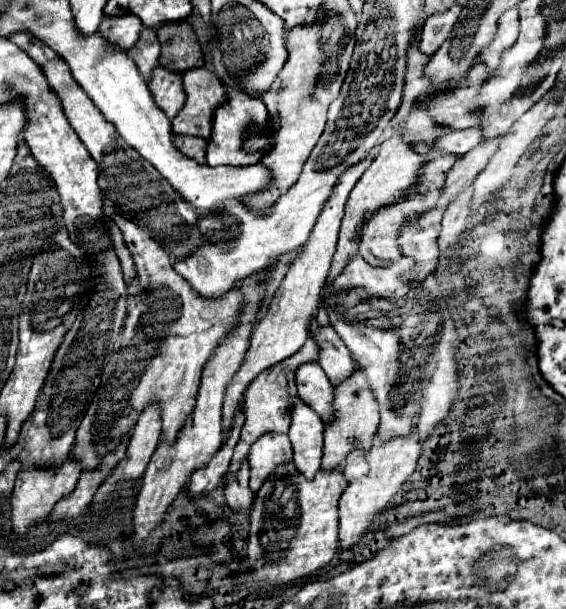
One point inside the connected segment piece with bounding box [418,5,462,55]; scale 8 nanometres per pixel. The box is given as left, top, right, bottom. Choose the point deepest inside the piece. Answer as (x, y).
(436, 29)

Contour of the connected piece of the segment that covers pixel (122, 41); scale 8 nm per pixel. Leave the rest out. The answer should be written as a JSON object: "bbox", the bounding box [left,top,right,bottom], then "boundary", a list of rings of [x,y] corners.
{"bbox":[100,13,144,49],"boundary":[[[132,13],[120,17],[104,17],[100,23],[100,31],[104,33],[104,37],[116,41],[116,45],[120,45],[122,49],[130,49],[132,45],[136,45],[142,29],[144,23]]]}

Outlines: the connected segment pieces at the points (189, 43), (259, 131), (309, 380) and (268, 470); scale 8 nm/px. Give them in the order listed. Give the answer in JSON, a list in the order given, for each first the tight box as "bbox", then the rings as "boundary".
[{"bbox":[158,21,202,73],"boundary":[[[168,21],[158,27],[158,41],[162,45],[160,65],[182,73],[184,69],[202,67],[202,51],[188,21]]]},{"bbox":[208,93,274,167],"boundary":[[[228,93],[226,103],[220,105],[220,109],[216,109],[214,113],[214,127],[212,127],[212,137],[208,141],[208,165],[210,167],[218,167],[218,165],[234,165],[234,167],[244,167],[244,165],[254,165],[258,163],[270,149],[272,143],[266,149],[260,151],[248,151],[244,147],[246,137],[250,135],[260,135],[266,139],[274,137],[272,131],[272,117],[268,115],[266,105],[260,99],[254,97],[246,97],[246,93]]]},{"bbox":[296,365,334,425],"boundary":[[[302,365],[296,371],[298,395],[300,399],[314,409],[324,425],[334,423],[334,387],[328,381],[320,365]]]},{"bbox":[248,433,292,493],"boundary":[[[268,433],[260,437],[256,445],[252,445],[252,453],[248,455],[250,465],[250,489],[256,493],[262,483],[274,473],[276,467],[292,461],[292,445],[286,435]]]}]

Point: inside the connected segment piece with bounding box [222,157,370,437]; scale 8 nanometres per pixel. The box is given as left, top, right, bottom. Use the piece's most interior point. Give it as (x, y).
(281, 334)

